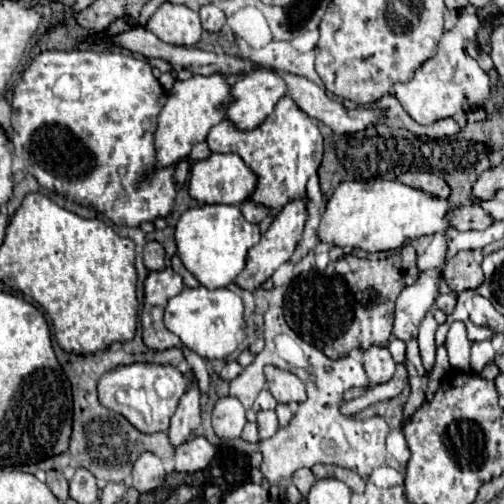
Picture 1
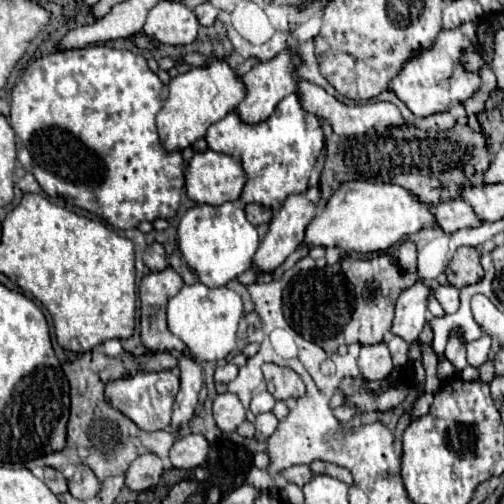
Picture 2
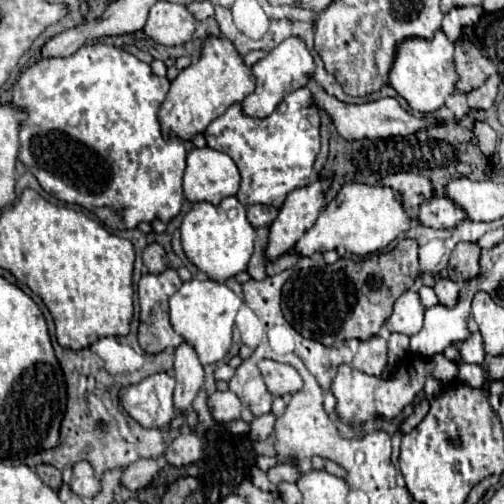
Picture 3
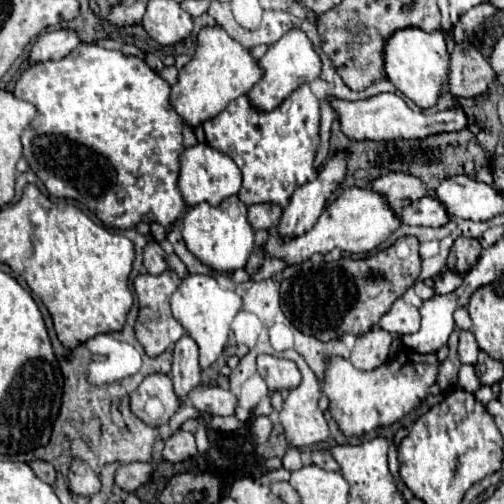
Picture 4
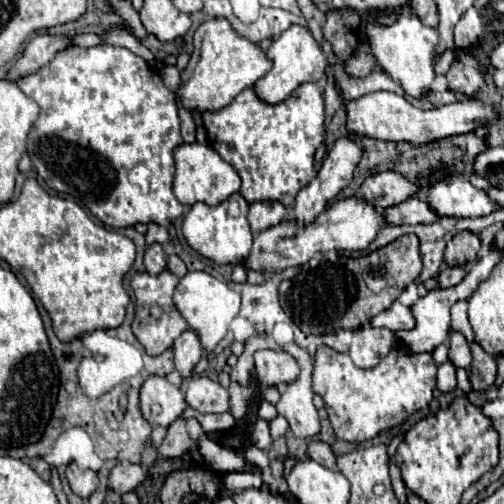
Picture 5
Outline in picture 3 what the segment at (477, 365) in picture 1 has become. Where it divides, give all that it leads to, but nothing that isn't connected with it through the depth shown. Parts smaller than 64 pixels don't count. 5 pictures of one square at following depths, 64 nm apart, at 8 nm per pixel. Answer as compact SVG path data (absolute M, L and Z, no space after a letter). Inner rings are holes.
M472 328L472 336L460 344L460 356L462 356L462 362L482 364L486 352L484 352L484 346L482 346L480 332L476 328Z

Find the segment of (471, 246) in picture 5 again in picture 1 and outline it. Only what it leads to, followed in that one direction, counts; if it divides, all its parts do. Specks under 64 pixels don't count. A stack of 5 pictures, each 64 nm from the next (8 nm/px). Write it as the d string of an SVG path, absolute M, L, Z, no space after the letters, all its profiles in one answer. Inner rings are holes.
M472 250L458 252L444 270L444 280L452 292L462 292L468 288L478 288L484 282L484 272L478 262L474 262Z

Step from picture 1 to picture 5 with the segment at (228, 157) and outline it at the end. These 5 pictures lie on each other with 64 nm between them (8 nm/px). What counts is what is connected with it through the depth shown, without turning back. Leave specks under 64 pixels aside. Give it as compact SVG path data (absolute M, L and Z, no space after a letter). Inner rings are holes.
M194 142L194 144L176 146L174 164L176 164L176 172L174 172L174 180L172 180L172 190L174 190L174 196L186 206L192 206L196 202L216 206L240 190L238 172L228 162L224 162L218 156L218 152L208 144Z

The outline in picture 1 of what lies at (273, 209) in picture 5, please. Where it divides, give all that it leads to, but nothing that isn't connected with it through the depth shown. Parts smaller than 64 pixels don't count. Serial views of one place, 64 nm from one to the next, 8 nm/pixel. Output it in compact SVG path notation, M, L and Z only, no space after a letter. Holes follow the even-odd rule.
M246 200L246 202L240 206L240 210L242 210L244 218L246 218L248 222L252 222L252 224L262 222L262 220L264 220L264 218L270 214L270 210L268 210L266 206L256 204L256 202L252 202L252 200Z

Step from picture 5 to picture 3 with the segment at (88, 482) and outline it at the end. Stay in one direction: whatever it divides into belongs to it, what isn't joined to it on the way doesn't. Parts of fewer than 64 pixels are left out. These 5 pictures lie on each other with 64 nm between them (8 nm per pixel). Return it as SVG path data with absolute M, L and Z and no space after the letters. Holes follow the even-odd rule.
M82 460L76 462L72 466L72 482L70 482L70 490L74 494L78 494L80 498L92 498L100 492L100 480L94 474L94 468Z

